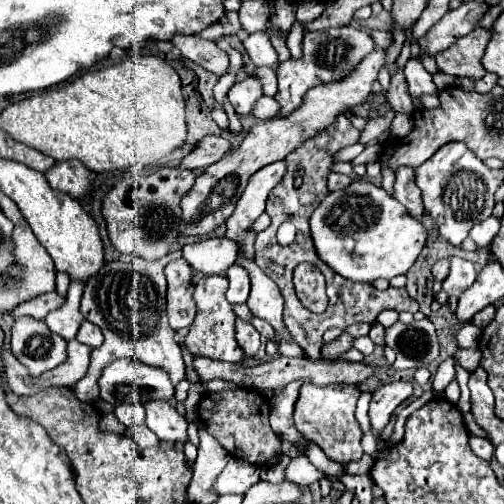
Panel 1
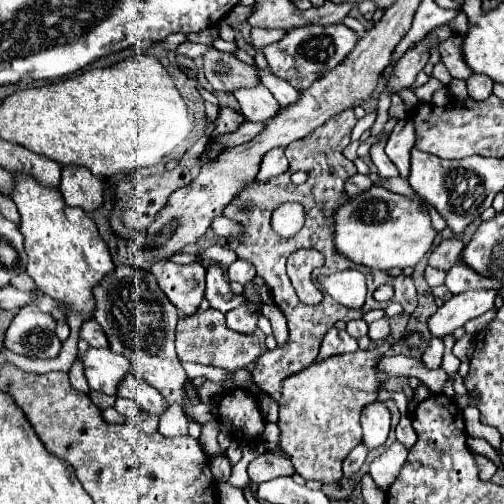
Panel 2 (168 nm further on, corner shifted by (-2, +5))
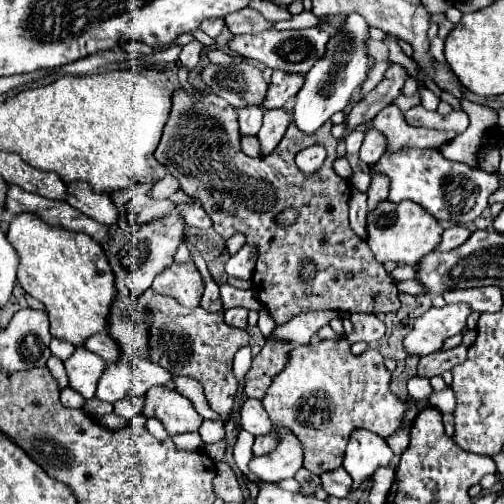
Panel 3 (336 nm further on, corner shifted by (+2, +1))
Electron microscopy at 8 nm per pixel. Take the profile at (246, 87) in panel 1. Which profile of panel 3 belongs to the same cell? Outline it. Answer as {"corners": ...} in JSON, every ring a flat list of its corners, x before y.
{"corners":[[248,105,238,109,238,123,242,135,256,135,260,131,266,109,262,105]]}

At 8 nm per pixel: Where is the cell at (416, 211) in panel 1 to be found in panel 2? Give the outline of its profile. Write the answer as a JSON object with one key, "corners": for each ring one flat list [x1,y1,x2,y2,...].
{"corners":[[400,119,394,125,394,129,390,131,390,135,388,135,388,141,386,141,384,151,390,157,390,161,398,167,400,177,408,177,406,159,410,157,410,151,414,147,414,141,416,141,414,125,412,125,412,121,406,121,406,119]]}

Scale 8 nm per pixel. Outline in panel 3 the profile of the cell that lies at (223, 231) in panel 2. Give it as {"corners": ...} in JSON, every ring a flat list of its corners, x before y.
{"corners":[[180,203,180,213,184,213,186,217,186,223,192,225,192,227,198,227,198,229,210,229,212,227,212,219,208,217,208,213,200,207,200,205,190,205,190,203]]}

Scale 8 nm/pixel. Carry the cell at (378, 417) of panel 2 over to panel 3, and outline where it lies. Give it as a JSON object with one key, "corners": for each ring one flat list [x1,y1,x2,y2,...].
{"corners":[[354,429,344,455,344,469,354,479,352,489,356,489,364,479,370,479,378,467,388,465,392,457,394,451,380,435,368,429]]}

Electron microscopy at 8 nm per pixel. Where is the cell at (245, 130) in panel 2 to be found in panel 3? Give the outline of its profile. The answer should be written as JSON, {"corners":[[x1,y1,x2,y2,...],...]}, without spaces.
{"corners":[[242,135,240,139,242,143,242,151,250,157,258,157,260,155,260,149,258,149,258,137,256,135]]}

